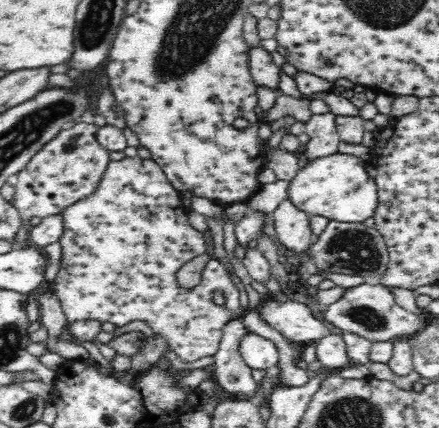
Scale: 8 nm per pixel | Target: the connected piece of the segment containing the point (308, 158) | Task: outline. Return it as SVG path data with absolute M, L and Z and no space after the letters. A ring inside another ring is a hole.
M330 112L328 114L313 114L311 120L299 128L308 134L308 142L298 152L302 166L312 164L318 158L338 153L341 139L335 125L335 118L336 116Z

